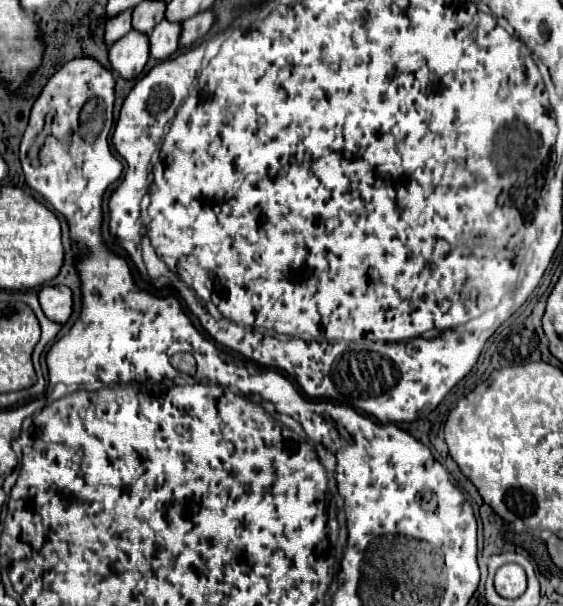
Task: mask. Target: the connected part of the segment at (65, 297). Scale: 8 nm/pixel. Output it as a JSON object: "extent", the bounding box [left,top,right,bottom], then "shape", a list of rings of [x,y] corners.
{"extent":[39,287,73,323],"shape":[[[43,287],[39,291],[39,303],[43,313],[55,323],[65,323],[71,317],[73,299],[69,287]]]}

